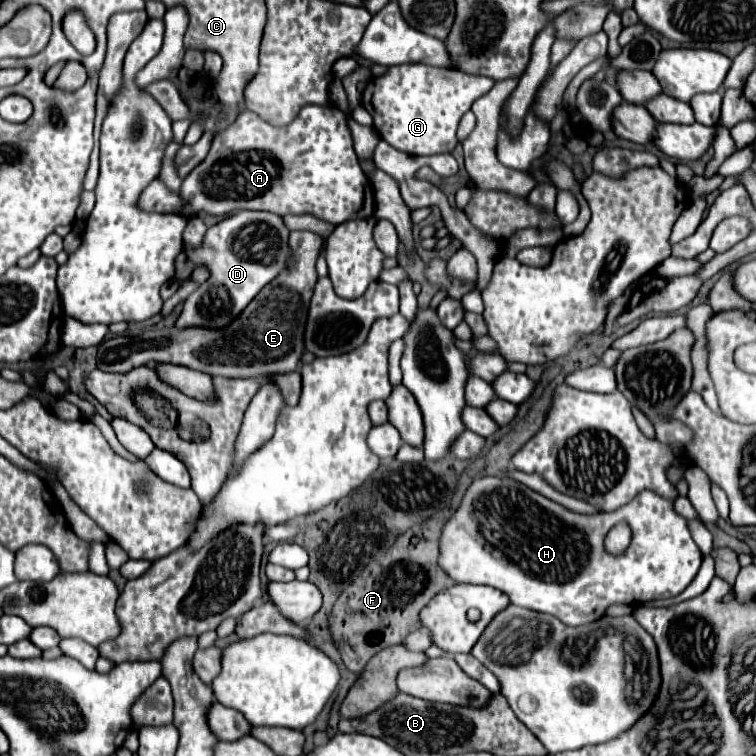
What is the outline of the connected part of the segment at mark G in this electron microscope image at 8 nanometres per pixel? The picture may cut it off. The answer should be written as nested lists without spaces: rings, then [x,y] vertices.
[[[402,64],[372,78],[362,92],[362,106],[374,118],[380,136],[394,148],[414,156],[452,152],[458,144],[458,120],[470,110],[474,100],[484,96],[494,82],[486,76],[462,74],[456,70],[426,64]]]

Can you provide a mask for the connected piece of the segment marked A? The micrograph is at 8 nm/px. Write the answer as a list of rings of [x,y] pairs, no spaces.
[[[308,104],[300,110],[298,116],[288,124],[288,126],[282,126],[282,128],[274,128],[270,126],[268,122],[262,122],[260,116],[256,116],[254,112],[250,110],[244,110],[236,120],[234,124],[230,124],[226,130],[222,130],[222,134],[214,134],[212,138],[212,144],[210,144],[210,150],[208,150],[208,156],[206,160],[202,160],[182,182],[182,188],[180,188],[180,194],[182,198],[186,198],[186,206],[182,206],[180,214],[186,214],[186,218],[190,216],[196,216],[200,212],[206,212],[206,214],[212,214],[212,216],[224,216],[228,212],[234,212],[234,210],[266,210],[266,212],[274,212],[278,216],[284,216],[284,214],[312,214],[316,216],[318,220],[324,220],[332,226],[338,226],[342,222],[348,222],[348,220],[358,220],[358,218],[370,218],[374,214],[374,190],[372,190],[372,184],[370,180],[366,178],[366,174],[362,172],[362,168],[358,166],[358,158],[354,154],[354,148],[352,148],[352,136],[350,136],[350,130],[346,126],[346,118],[344,114],[338,110],[338,108],[332,108],[332,106],[318,106],[318,104]]]

